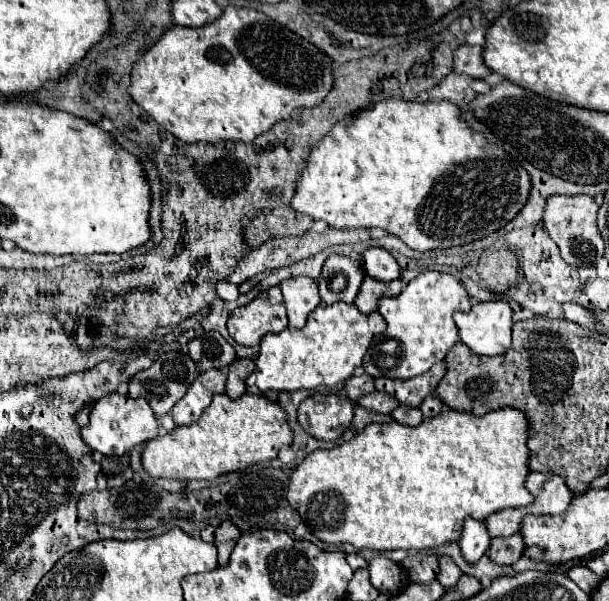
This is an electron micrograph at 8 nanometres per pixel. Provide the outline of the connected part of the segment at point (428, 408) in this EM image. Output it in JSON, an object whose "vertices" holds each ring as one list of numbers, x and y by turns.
{"vertices":[[429,395,429,397,419,405,419,411,423,413,425,419,429,419,429,417,435,417,435,415,439,415,439,413,443,411,443,403,441,403,437,397]]}

